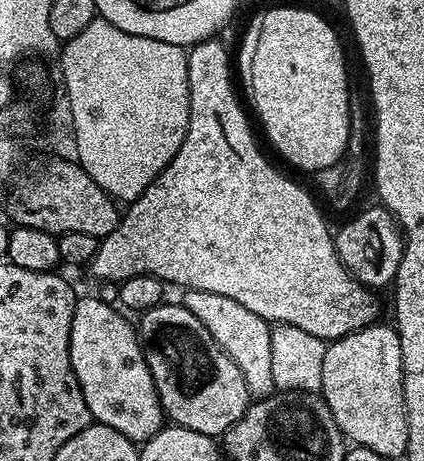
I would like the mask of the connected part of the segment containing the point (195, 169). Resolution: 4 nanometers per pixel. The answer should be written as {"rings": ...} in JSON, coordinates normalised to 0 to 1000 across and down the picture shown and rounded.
{"rings":[[[519,82],[481,85],[476,93],[443,104],[441,111],[441,167],[446,169],[446,269],[441,289],[432,297],[432,315],[422,315],[422,332],[403,341],[399,356],[347,401],[347,410],[321,432],[292,451],[290,464],[278,473],[276,495],[269,497],[250,518],[236,521],[229,547],[215,573],[219,597],[229,605],[259,605],[267,618],[283,618],[295,605],[328,601],[330,597],[354,597],[377,605],[392,618],[427,623],[436,631],[486,631],[488,636],[517,636],[526,644],[545,644],[545,653],[564,653],[580,670],[592,670],[592,679],[611,679],[637,705],[675,701],[703,714],[715,714],[722,722],[733,722],[736,731],[748,731],[764,740],[804,735],[814,727],[825,727],[833,718],[844,718],[858,709],[870,709],[892,698],[899,666],[889,659],[889,649],[873,625],[861,623],[833,599],[809,575],[809,566],[795,553],[795,531],[788,503],[776,501],[767,486],[767,475],[757,469],[757,458],[748,451],[748,440],[698,397],[691,388],[679,388],[653,362],[634,356],[634,345],[606,321],[606,302],[597,295],[597,284],[587,278],[587,258],[578,252],[578,241],[568,234],[568,223],[559,217],[559,197],[550,191],[550,163],[540,156],[540,111],[519,93]]]}

